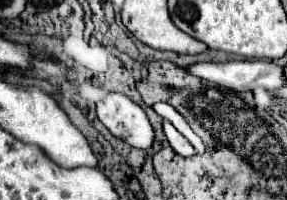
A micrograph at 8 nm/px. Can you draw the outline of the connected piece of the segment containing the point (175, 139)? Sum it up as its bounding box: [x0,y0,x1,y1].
[163,122,195,156]

